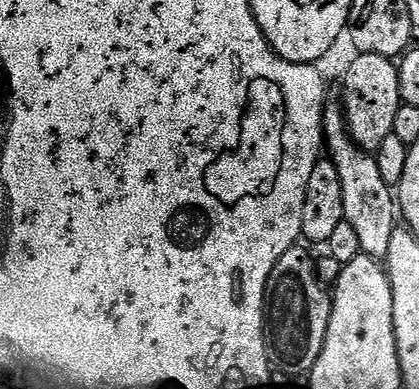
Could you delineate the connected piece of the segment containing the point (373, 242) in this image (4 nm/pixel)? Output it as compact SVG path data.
M327 104L322 110L322 135L324 149L328 159L336 167L336 175L340 175L340 191L344 205L344 219L352 225L360 239L362 253L367 257L384 259L388 253L388 242L396 227L396 197L392 187L384 183L380 176L377 156L362 149L350 138L346 128L346 117L341 104Z

